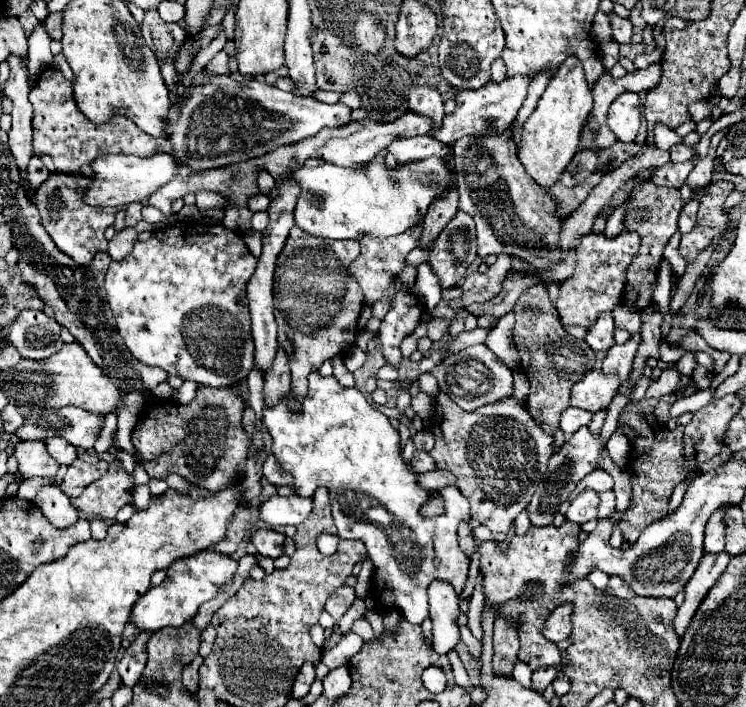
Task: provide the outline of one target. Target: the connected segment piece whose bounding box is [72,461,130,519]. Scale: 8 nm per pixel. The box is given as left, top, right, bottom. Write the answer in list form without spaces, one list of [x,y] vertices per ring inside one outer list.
[[[114,461],[110,463],[108,473],[102,479],[88,485],[84,489],[84,495],[72,499],[72,503],[98,519],[114,519],[118,509],[122,509],[128,503],[128,483],[130,477],[122,469],[122,463]]]

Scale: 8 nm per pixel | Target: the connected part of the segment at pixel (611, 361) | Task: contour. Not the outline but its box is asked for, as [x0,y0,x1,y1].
[602,333,642,381]

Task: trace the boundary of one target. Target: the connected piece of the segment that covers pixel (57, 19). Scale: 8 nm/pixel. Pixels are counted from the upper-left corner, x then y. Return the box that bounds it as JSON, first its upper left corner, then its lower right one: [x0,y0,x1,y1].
[46,11,62,41]

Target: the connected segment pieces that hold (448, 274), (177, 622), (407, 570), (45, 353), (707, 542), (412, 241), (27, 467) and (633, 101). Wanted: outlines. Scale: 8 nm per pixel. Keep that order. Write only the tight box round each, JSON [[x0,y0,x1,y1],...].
[[428,211,474,289],[130,549,238,633],[264,371,470,625],[6,311,62,359],[704,507,724,553],[350,225,422,305],[14,441,60,479],[608,91,640,143]]

